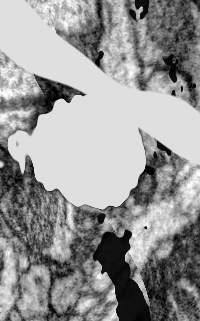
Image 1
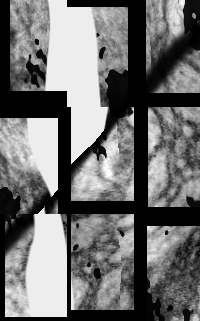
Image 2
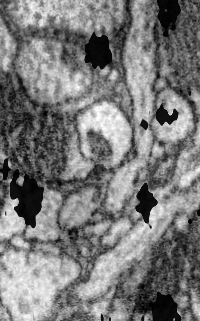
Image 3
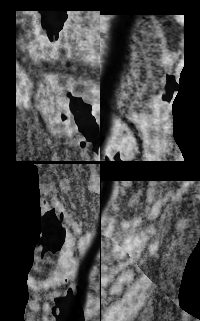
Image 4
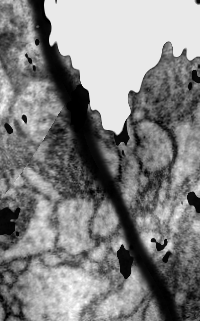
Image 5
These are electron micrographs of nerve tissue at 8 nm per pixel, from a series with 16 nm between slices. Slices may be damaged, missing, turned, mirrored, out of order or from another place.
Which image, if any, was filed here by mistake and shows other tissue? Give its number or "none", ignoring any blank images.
none

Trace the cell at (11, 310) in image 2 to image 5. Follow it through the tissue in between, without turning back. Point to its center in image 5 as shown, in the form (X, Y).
(55, 298)

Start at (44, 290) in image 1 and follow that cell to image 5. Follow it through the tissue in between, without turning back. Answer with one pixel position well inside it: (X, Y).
(77, 213)

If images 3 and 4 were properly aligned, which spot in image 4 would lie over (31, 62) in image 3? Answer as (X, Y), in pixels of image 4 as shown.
(48, 97)

